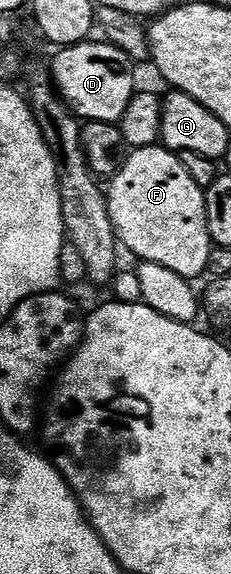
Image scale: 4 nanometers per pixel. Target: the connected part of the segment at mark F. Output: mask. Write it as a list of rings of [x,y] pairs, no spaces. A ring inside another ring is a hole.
[[[165,146],[133,149],[109,184],[108,210],[114,234],[125,251],[127,248],[132,255],[139,256],[139,261],[168,266],[168,270],[176,270],[176,274],[187,278],[195,278],[209,269],[212,241],[208,230],[206,193],[182,165],[179,153],[171,152]]]

